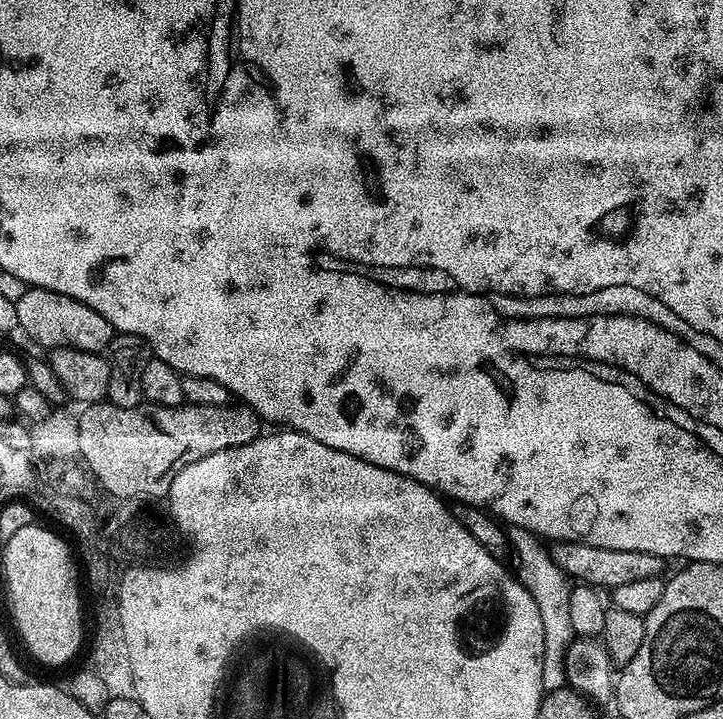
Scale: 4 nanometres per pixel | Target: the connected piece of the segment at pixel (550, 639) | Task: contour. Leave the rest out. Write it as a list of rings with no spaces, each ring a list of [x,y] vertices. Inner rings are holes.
[[[507,525],[504,528],[507,551],[512,552],[511,571],[517,582],[534,598],[538,614],[542,614],[542,634],[544,635],[544,661],[542,662],[542,686],[545,693],[565,687],[564,651],[573,641],[574,633],[570,626],[570,594],[573,585],[562,569],[552,561],[551,553],[543,548],[541,537],[535,536],[522,526]],[[541,544],[541,545],[540,545]]]

